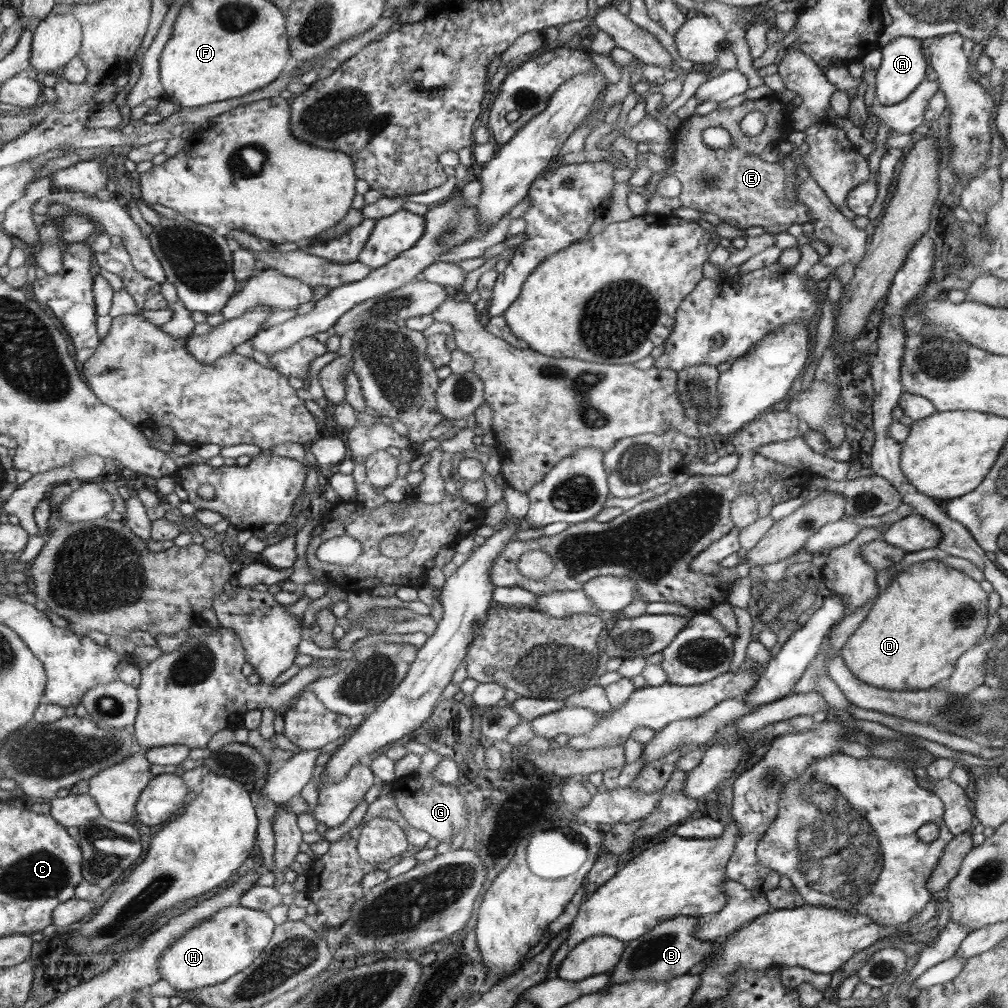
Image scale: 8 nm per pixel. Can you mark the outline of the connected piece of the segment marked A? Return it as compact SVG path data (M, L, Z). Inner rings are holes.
M910 37L894 38L881 47L880 51L882 61L876 74L876 102L886 106L898 105L906 101L906 98L922 85L922 80L926 76L926 58L922 54L920 40Z

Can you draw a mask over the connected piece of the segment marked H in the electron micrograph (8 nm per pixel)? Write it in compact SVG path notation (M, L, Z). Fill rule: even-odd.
M228 906L218 910L212 918L194 925L174 941L161 958L160 976L178 991L198 991L229 981L242 970L249 969L267 949L272 939L274 922L267 912L250 907Z

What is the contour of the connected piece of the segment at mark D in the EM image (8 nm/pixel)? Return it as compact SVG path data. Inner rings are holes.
M936 560L926 561L924 564L915 563L898 572L880 594L881 596L873 600L874 605L868 611L866 619L858 625L858 629L840 651L846 666L866 684L899 691L933 688L950 678L958 658L973 648L974 643L986 632L989 594L976 580Z

